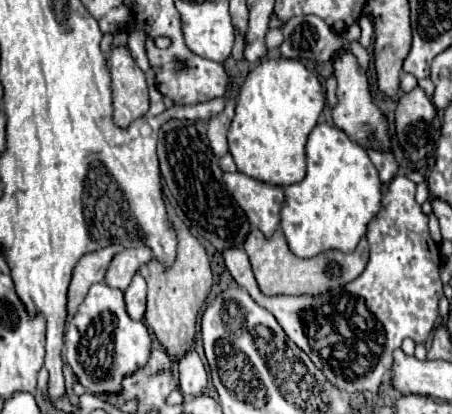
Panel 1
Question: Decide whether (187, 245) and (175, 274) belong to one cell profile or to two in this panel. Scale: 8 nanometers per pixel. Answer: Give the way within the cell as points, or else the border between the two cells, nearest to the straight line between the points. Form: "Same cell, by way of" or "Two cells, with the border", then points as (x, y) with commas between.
Same cell, by way of (184, 260)

